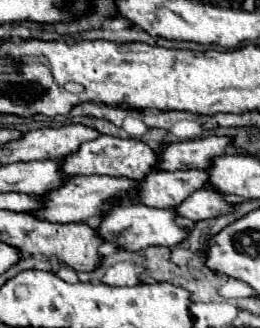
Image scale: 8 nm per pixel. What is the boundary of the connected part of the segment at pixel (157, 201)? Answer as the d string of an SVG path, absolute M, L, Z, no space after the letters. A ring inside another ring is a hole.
M177 170L177 172L153 172L153 176L145 176L145 196L141 196L141 200L133 200L133 202L143 202L147 206L153 208L177 208L189 194L193 194L195 190L207 188L209 186L209 174L205 170Z

